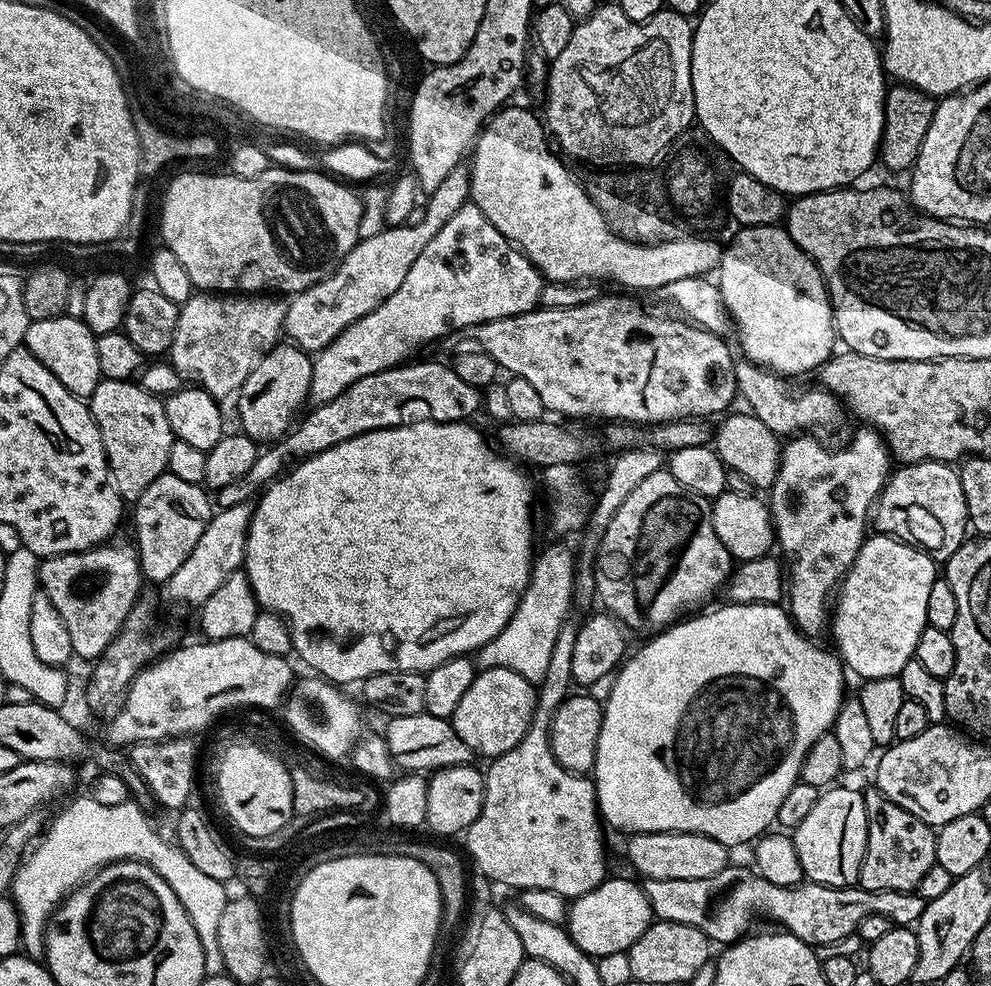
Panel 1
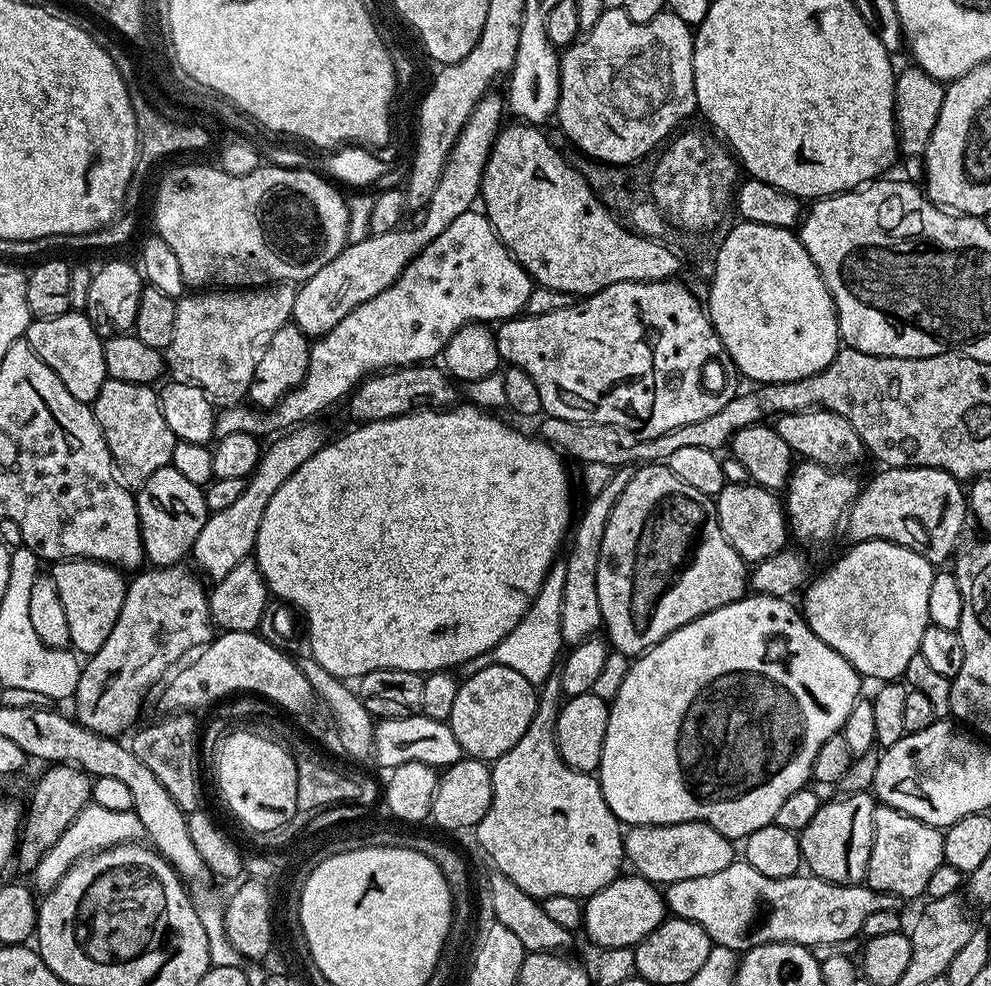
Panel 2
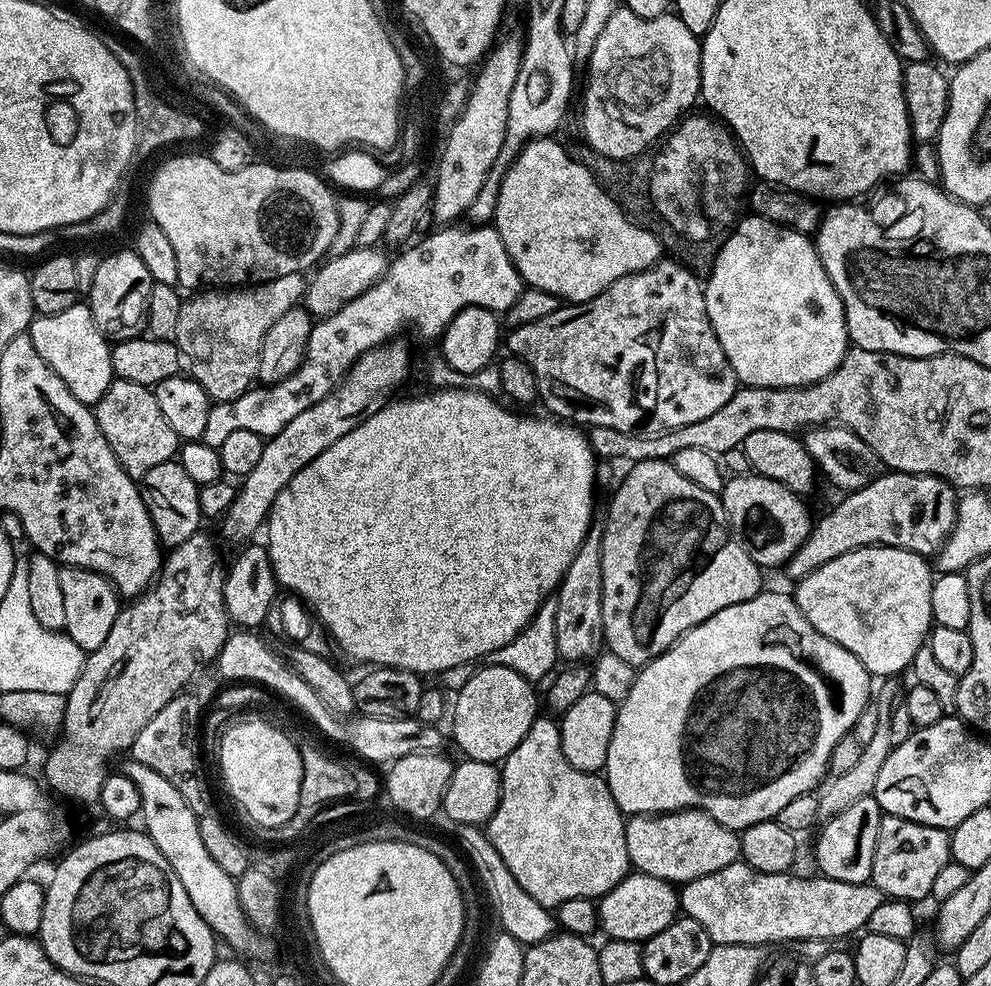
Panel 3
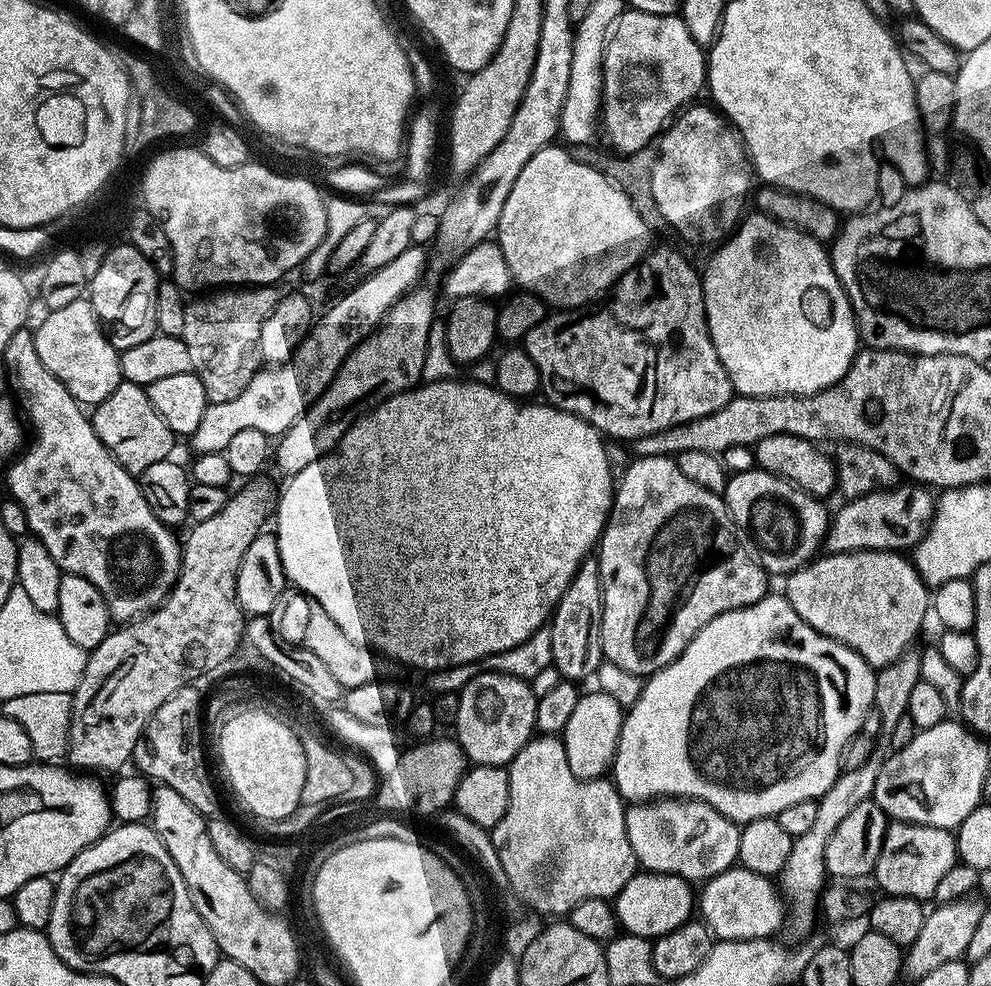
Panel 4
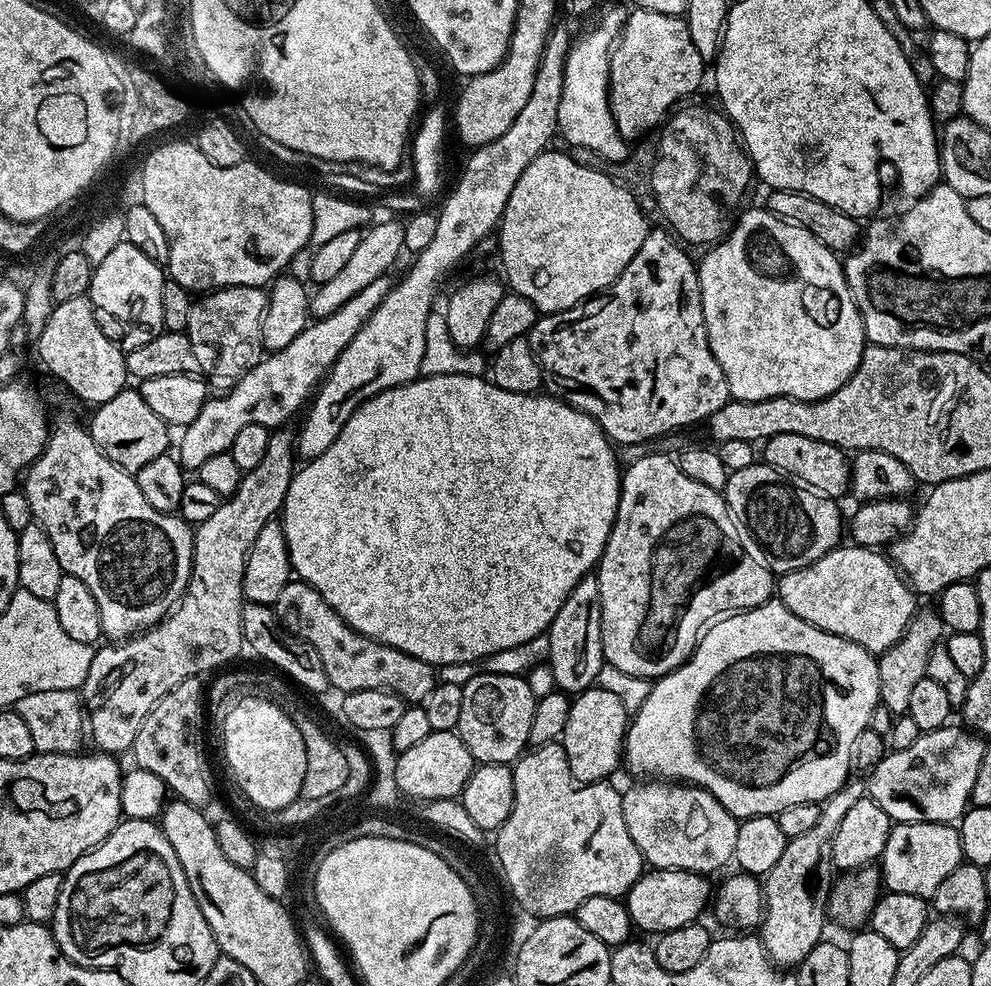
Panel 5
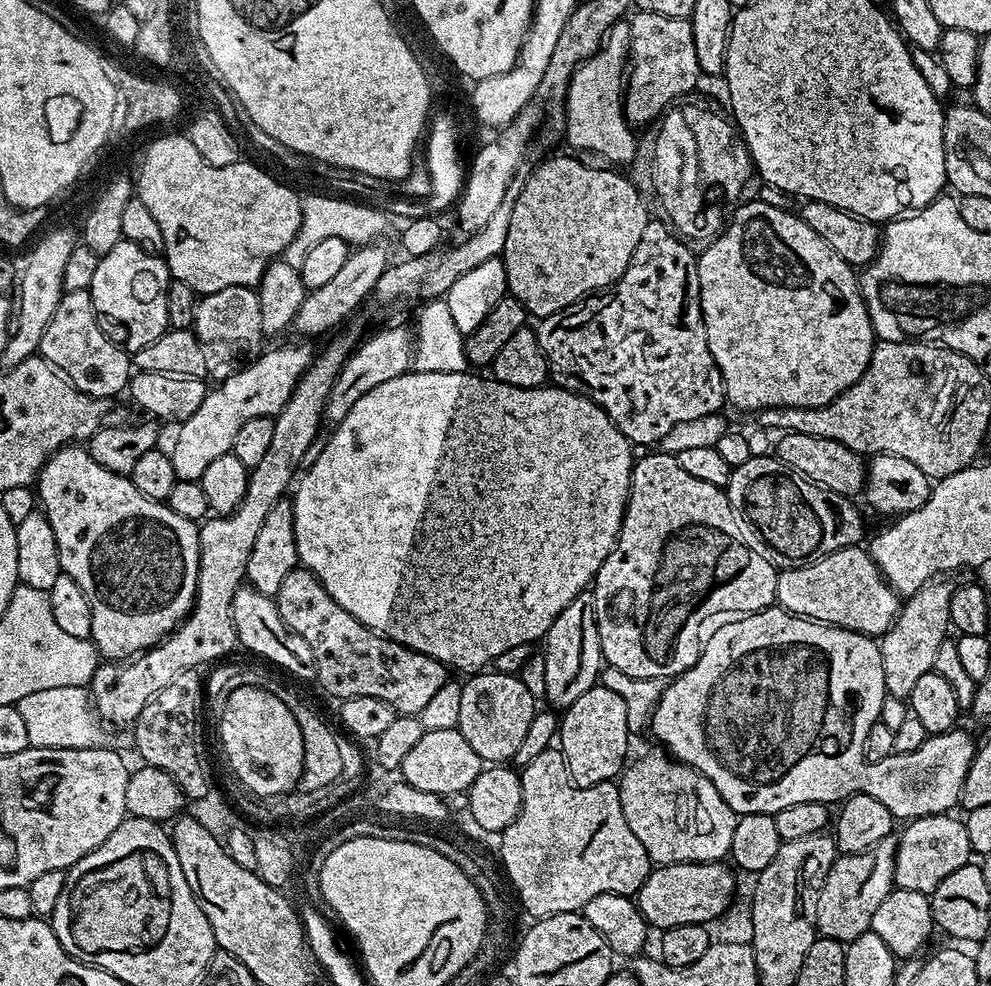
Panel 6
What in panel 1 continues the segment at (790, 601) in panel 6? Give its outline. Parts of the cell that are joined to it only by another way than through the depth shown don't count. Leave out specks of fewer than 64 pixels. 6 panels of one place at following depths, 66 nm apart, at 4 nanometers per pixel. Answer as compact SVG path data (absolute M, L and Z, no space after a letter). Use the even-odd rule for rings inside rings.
M872 534L865 539L835 593L834 611L830 616L830 636L832 632L836 639L835 651L849 673L857 672L861 681L899 676L902 666L914 659L918 638L922 638L922 630L928 627L926 606L937 579L937 561L931 560L922 549L883 534Z

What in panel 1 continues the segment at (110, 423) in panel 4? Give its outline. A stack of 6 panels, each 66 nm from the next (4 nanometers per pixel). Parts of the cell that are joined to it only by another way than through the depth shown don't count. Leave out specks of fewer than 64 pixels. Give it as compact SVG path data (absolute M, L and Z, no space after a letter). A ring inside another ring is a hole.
M101 379L87 401L94 422L102 434L112 479L125 501L135 502L139 496L166 471L173 434L161 397L148 392L132 380Z

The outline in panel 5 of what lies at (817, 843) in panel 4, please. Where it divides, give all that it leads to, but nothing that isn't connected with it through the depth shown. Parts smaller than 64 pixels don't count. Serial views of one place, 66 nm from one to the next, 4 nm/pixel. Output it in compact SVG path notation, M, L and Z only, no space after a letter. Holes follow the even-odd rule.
M849 779L830 798L826 798L820 804L818 822L814 822L813 828L806 830L806 834L798 834L791 837L782 850L782 855L778 857L778 862L768 871L767 876L762 880L762 891L764 894L764 915L758 925L758 937L765 948L773 965L780 970L795 969L814 950L814 946L825 939L824 924L826 925L826 905L828 903L828 893L833 886L834 865L832 862L832 839L834 834L838 834L838 826L842 826L842 818L858 801L865 799L866 784L863 779Z

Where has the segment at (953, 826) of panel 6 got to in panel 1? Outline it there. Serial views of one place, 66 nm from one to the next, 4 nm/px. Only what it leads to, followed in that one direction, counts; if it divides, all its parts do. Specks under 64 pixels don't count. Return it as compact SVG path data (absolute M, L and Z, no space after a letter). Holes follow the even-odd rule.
M872 786L864 792L866 802L866 854L860 867L859 887L871 892L882 890L898 890L910 892L915 890L918 882L926 875L926 870L936 864L936 834L933 825L922 822L910 810L890 802L880 793L880 789Z

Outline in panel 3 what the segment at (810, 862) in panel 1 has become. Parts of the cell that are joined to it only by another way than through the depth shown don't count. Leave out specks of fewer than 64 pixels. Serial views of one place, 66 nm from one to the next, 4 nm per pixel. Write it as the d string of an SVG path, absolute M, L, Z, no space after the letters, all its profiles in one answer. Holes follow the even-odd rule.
M870 795L854 802L854 806L846 806L846 810L842 810L837 816L823 821L819 829L820 837L816 840L816 864L820 867L817 868L819 875L829 876L838 882L869 883L872 879L874 846L878 838L881 815L880 803L875 795Z

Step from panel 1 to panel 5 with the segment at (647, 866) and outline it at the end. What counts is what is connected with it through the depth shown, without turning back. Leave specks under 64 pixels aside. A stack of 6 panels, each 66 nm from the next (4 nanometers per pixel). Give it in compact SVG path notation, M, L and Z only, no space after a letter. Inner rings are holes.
M652 778L649 784L638 784L642 782L636 782L636 785L633 786L632 789L627 793L626 791L621 795L620 801L622 802L622 818L626 818L626 830L630 830L630 838L634 838L634 846L638 846L638 850L641 854L644 855L644 863L645 865L651 866L653 869L657 868L665 868L666 870L682 870L683 872L699 872L701 874L713 874L712 872L716 872L720 867L723 866L724 863L731 861L734 857L734 842L738 842L738 820L737 817L729 814L727 810L725 810L723 804L720 804L716 801L715 796L711 796L710 793L707 792L707 789L697 788L688 782L669 782L663 778Z

